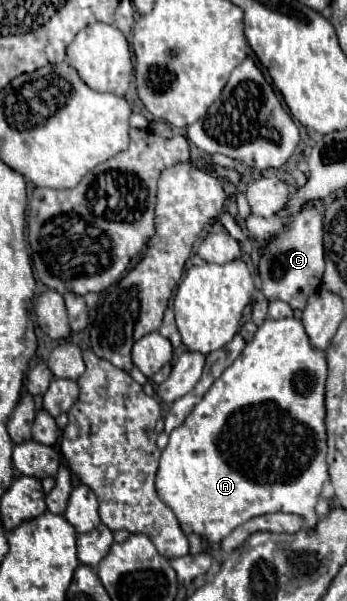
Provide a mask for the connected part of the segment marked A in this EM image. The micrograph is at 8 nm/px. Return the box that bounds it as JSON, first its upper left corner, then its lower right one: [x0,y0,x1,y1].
[157,318,329,542]

